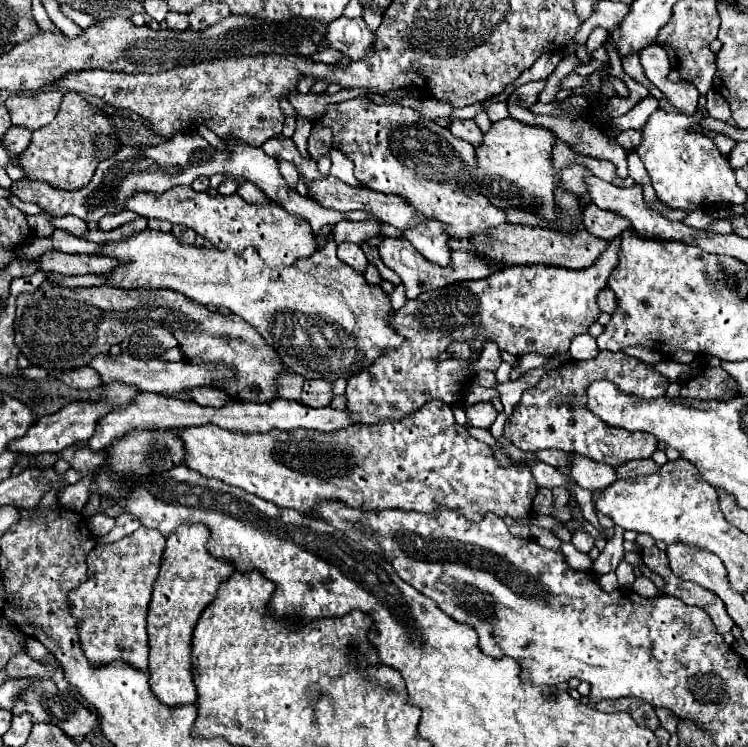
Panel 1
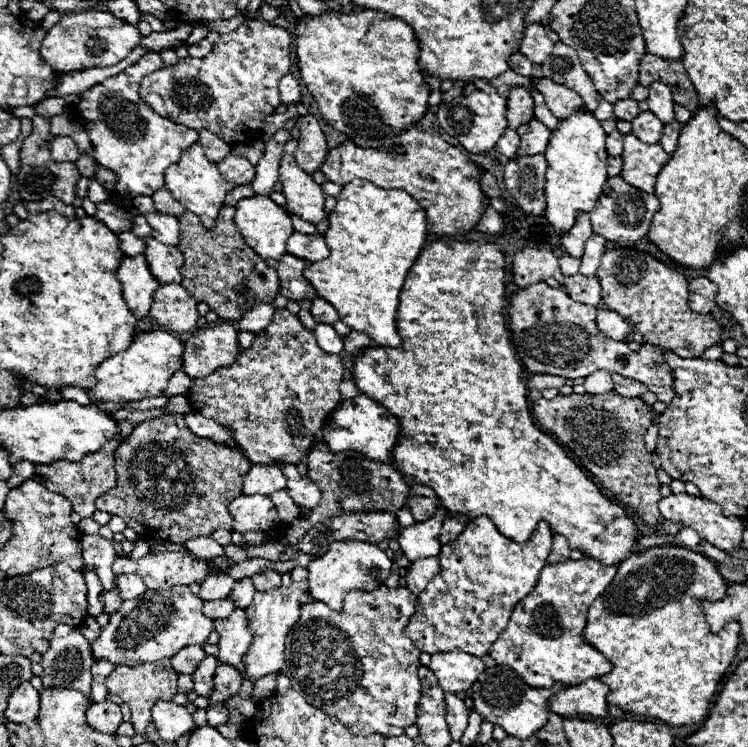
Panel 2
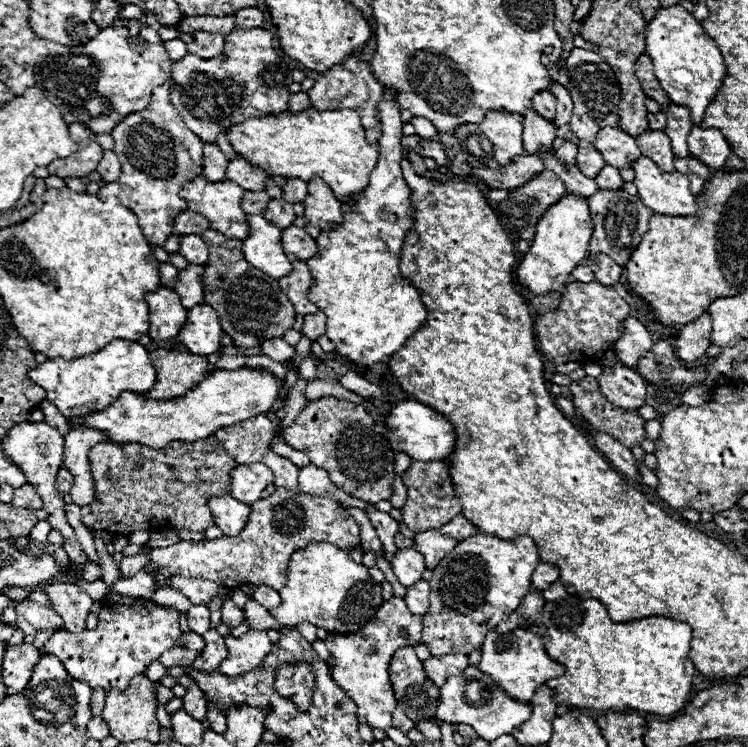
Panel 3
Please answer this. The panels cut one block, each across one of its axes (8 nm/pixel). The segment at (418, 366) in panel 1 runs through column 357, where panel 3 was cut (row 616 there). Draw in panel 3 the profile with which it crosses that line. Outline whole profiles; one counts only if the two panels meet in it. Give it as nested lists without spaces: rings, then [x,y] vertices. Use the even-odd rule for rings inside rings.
[[[392,596],[388,602],[378,608],[374,618],[356,634],[332,634],[326,640],[326,648],[336,660],[336,666],[330,668],[332,680],[350,696],[358,706],[358,720],[366,722],[372,728],[386,730],[392,726],[392,712],[396,708],[394,690],[388,678],[388,662],[392,654],[402,646],[420,644],[422,636],[422,616],[408,612],[402,598]]]

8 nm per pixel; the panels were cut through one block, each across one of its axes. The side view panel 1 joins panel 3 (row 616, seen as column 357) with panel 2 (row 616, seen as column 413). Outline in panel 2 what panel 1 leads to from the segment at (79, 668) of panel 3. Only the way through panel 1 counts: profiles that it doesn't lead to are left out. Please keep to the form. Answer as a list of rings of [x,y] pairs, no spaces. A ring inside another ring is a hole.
[[[174,586],[170,590],[160,590],[160,594],[156,594],[154,590],[148,590],[140,600],[140,616],[128,616],[128,614],[132,614],[126,610],[128,606],[130,606],[130,602],[126,602],[122,608],[118,608],[114,614],[110,614],[108,626],[104,626],[100,636],[94,642],[90,642],[94,660],[110,660],[116,666],[118,664],[134,666],[138,662],[158,662],[160,658],[174,656],[184,646],[192,646],[192,644],[202,646],[206,642],[206,638],[210,636],[210,632],[214,630],[214,622],[202,614],[202,600],[198,596],[194,596],[188,586]]]

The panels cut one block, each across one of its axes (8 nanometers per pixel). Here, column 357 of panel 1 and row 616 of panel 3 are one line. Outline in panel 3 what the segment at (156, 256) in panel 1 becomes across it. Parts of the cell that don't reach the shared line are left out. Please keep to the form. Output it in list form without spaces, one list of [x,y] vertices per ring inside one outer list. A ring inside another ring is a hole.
[[[318,542],[290,556],[288,584],[280,590],[282,604],[272,608],[270,614],[280,626],[298,626],[310,622],[330,634],[358,632],[372,620],[374,612],[382,606],[382,586],[370,580],[368,568],[356,564],[344,550],[334,544]]]

